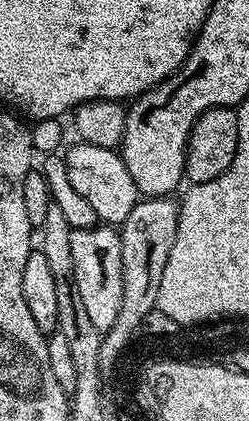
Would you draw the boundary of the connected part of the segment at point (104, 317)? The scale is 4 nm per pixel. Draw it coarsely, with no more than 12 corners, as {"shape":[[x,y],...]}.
{"shape":[[118,228],[74,229],[71,258],[91,325],[123,305]]}

